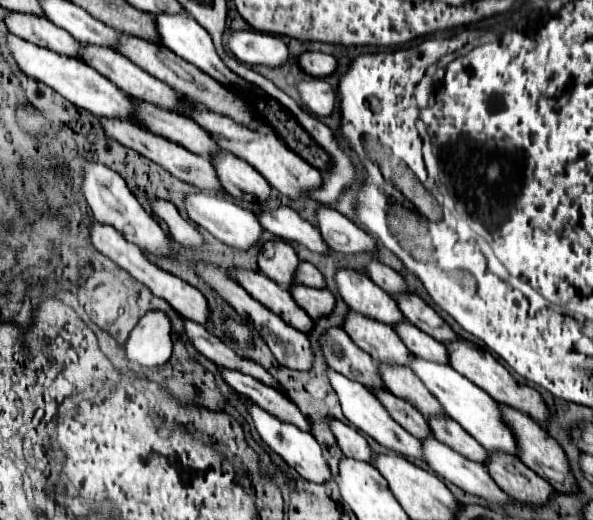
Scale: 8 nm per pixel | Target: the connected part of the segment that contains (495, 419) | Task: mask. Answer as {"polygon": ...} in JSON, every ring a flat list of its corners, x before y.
{"polygon":[[409,356,409,368,429,388,429,392,437,396,447,416,459,422,485,450,505,450,509,454,517,454,513,434,509,434,509,430,505,428,497,402,489,394,485,394,479,386,475,386,471,380,467,380,465,376,449,368,449,364,437,364,437,362,419,358,419,356]]}

